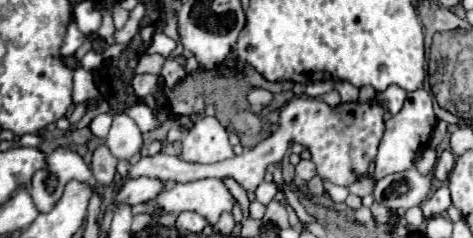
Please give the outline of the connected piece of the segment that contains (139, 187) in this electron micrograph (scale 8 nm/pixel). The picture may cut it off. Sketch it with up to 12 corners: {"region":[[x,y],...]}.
{"region":[[125,180],[119,188],[117,206],[147,202],[163,188],[161,180]]}

